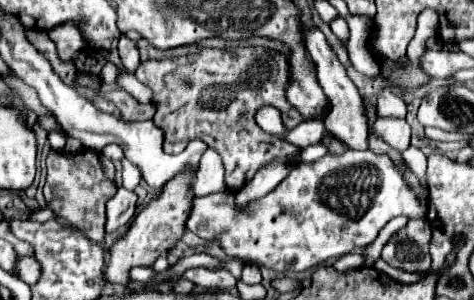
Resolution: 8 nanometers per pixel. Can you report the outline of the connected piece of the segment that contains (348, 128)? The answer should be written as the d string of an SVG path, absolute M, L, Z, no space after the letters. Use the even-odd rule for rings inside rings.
M304 25L302 29L304 33L304 43L306 43L306 51L310 55L310 59L314 61L316 65L316 73L318 73L318 83L320 87L324 89L326 97L330 99L332 103L332 109L324 121L326 125L326 131L330 135L334 135L336 139L340 139L342 143L346 143L350 149L368 149L368 127L366 127L366 115L364 115L364 105L362 105L362 99L360 99L360 93L356 89L356 85L348 79L346 75L346 69L342 67L342 63L338 61L336 53L332 51L332 47L328 45L324 33L314 27L314 29L308 29Z

